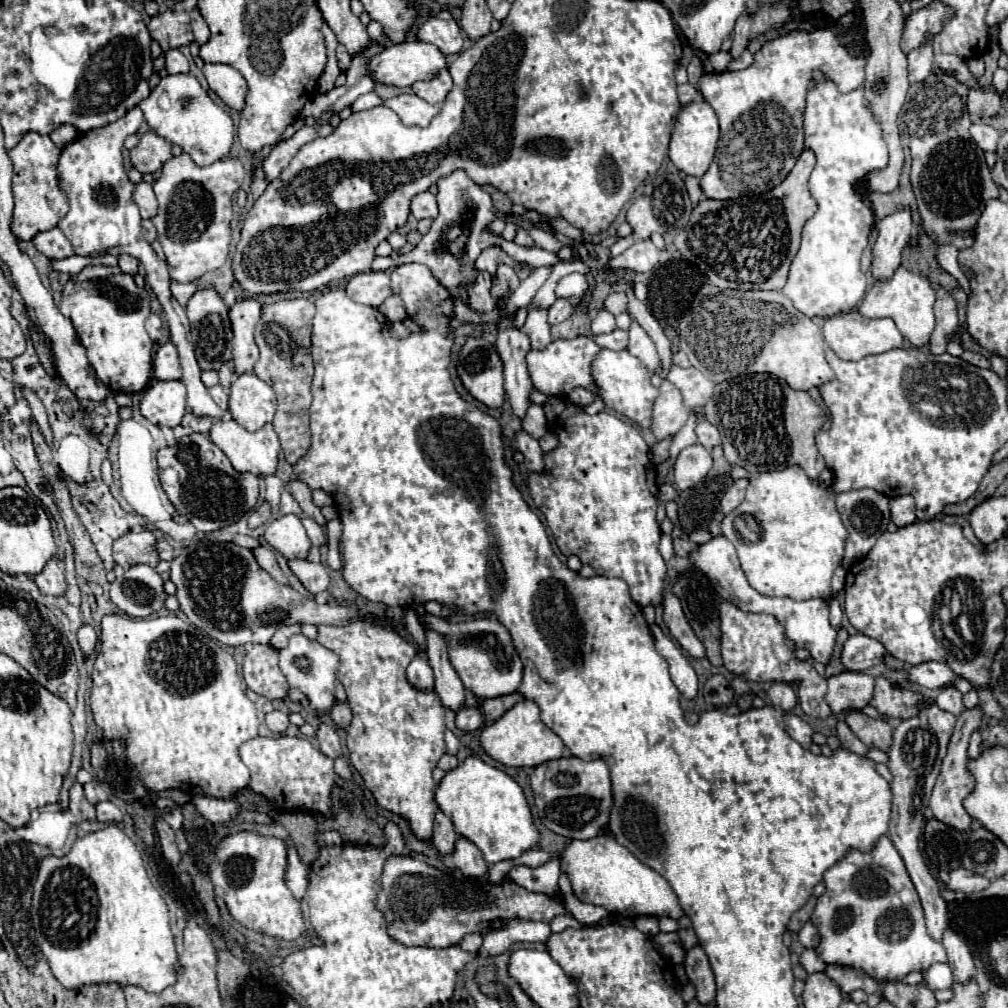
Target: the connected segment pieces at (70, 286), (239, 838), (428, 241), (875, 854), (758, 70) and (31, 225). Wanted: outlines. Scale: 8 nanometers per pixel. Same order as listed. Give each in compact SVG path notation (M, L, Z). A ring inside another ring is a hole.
M86 266L80 274L72 276L62 288L62 300L58 304L60 312L66 314L76 330L78 342L88 352L88 362L96 376L112 390L134 394L148 386L152 374L152 348L154 342L144 328L144 320L150 314L150 294L146 288L138 288L130 274L120 272L118 266Z
M240 832L226 836L218 844L214 864L210 864L210 880L214 884L216 896L226 902L228 912L242 926L274 938L294 940L302 934L304 924L300 904L294 900L284 882L284 870L286 842L252 832Z
M454 170L450 176L444 176L438 180L438 216L434 218L434 224L430 232L420 240L420 244L400 256L400 262L420 262L430 268L430 272L438 278L438 282L452 292L454 298L460 298L466 302L466 292L462 286L470 284L474 276L478 274L472 264L480 256L482 250L490 246L500 246L502 238L490 230L490 224L496 220L496 208L492 206L490 194L470 180L470 176L464 170Z
M882 836L868 852L856 848L848 850L840 862L824 872L824 884L826 894L818 898L810 922L820 932L820 946L816 948L816 952L818 958L826 964L864 970L870 978L884 984L886 980L898 980L914 970L926 972L936 962L946 962L946 950L940 942L934 942L928 936L918 892L914 892L914 884L906 872L906 866L898 850L886 836Z
M842 16L832 28L824 30L814 30L812 34L808 32L790 32L788 36L780 36L778 40L772 40L762 46L760 52L756 52L756 60L752 66L744 70L726 70L722 74L704 74L698 82L704 100L714 108L720 120L720 142L716 148L714 162L710 164L708 172L700 178L702 192L708 198L716 200L728 200L728 198L738 198L746 192L768 192L774 186L778 186L786 174L792 170L796 158L802 154L802 112L806 106L806 92L812 82L812 70L820 68L826 76L830 76L834 82L842 82L840 90L850 92L864 82L864 58L852 58L844 46L836 40L836 30L850 28L854 22L854 16ZM738 154L742 156L746 168L738 168Z
M28 132L10 152L10 160L14 162L14 216L12 216L12 234L16 240L32 240L34 234L50 230L58 224L58 220L68 212L66 196L58 188L56 164L60 156L60 148L54 146L50 136L40 136L36 132Z

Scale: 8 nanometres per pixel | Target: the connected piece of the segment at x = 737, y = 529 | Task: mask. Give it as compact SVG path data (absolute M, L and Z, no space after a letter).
M790 466L750 478L742 504L722 520L726 536L740 558L754 590L794 600L830 598L830 578L844 556L848 532L834 504L834 490L810 480L802 468Z

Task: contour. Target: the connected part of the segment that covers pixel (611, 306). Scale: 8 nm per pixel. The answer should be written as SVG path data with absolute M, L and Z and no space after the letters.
M612 292L606 300L604 300L604 310L608 310L610 314L618 316L622 312L626 312L626 296L624 294L618 294L618 292Z

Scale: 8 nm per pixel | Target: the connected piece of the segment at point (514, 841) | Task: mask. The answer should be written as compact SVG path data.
M470 756L454 770L446 772L436 788L434 800L438 808L452 820L454 832L474 842L488 864L518 858L540 840L522 788L502 770L484 764L480 758Z

